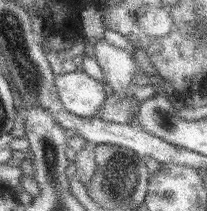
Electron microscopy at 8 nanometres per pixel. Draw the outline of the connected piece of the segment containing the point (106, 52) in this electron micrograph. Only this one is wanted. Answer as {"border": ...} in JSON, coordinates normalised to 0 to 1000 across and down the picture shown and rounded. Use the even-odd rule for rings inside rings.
{"border":[[[498,180],[454,199],[444,261],[502,355],[502,384],[541,422],[541,445],[560,445],[570,464],[638,455],[643,408],[628,379],[657,327],[638,265],[589,227],[517,209]]]}

